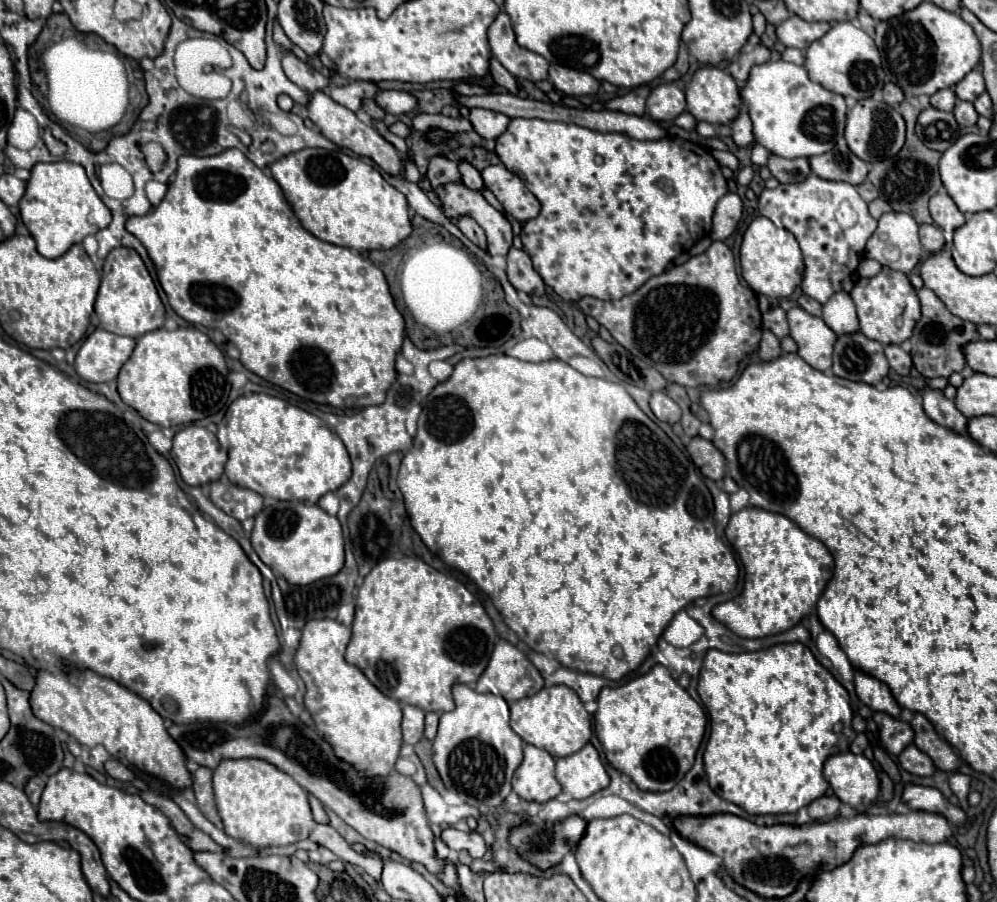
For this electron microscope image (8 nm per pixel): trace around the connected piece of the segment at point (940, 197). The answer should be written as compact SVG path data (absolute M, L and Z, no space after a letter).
M941 189L937 195L931 197L929 201L929 211L937 227L943 231L955 231L965 223L965 215L957 209L953 199L947 195L945 189Z

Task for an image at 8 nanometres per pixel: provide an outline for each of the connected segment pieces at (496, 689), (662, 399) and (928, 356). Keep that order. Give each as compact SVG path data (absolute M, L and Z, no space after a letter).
M499 641L489 665L479 678L476 691L501 695L507 703L523 699L543 689L539 669L509 641Z
M655 391L655 393L651 395L649 405L651 405L651 411L655 413L655 417L657 417L659 421L665 421L665 423L673 425L673 423L677 423L677 421L681 419L681 409L679 409L679 405L677 405L671 397L667 397L663 391Z
M923 287L917 291L917 295L921 301L921 319L917 321L913 329L913 337L911 337L911 359L913 359L915 369L925 379L949 377L951 373L961 373L967 367L963 347L971 341L981 339L977 333L977 327L969 321L955 317L931 289Z

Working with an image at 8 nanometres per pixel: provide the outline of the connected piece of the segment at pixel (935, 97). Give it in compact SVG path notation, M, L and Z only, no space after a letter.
M941 89L941 91L933 93L933 95L929 97L929 101L931 101L931 105L933 105L935 109L953 111L957 97L955 97L955 91L953 91L953 89Z

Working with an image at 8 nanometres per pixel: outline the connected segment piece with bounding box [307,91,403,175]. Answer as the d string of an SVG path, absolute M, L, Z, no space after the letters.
M315 91L309 95L309 103L307 103L307 111L309 111L309 119L319 127L319 131L335 145L339 147L345 147L345 149L351 149L353 153L357 155L363 155L363 157L369 157L373 159L383 171L387 171L389 175L399 175L401 173L401 167L403 167L403 161L399 157L399 153L395 151L395 147L385 141L371 125L363 123L357 119L357 115L353 111L349 111L347 107L335 103L325 91Z

